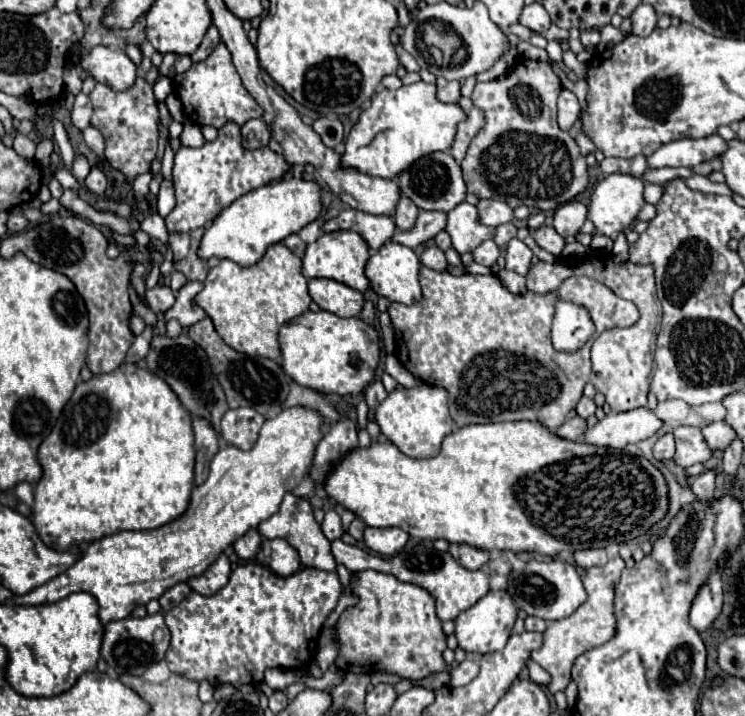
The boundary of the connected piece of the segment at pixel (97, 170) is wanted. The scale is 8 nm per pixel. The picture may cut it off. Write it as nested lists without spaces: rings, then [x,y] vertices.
[[[93,167],[91,173],[87,175],[87,179],[83,181],[83,185],[93,193],[93,195],[103,195],[105,189],[107,189],[107,175],[101,171],[101,167]]]

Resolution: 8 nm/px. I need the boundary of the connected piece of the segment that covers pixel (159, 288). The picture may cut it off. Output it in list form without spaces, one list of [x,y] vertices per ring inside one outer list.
[[[155,285],[153,289],[147,289],[145,291],[145,305],[151,307],[155,313],[165,313],[175,301],[175,295],[173,291],[167,287],[167,285]]]

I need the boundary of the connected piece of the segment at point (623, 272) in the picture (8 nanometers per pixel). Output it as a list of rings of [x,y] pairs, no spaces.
[[[587,259],[587,261],[581,261],[577,265],[539,261],[527,273],[527,289],[537,293],[537,295],[547,295],[551,291],[557,291],[561,287],[561,283],[573,275],[585,275],[585,277],[597,279],[599,283],[609,287],[615,295],[637,305],[640,318],[633,327],[609,329],[599,339],[595,339],[595,343],[591,347],[591,363],[593,363],[591,383],[595,385],[595,389],[599,393],[605,395],[613,413],[645,407],[647,393],[649,393],[649,375],[653,369],[653,349],[656,347],[657,335],[662,321],[662,307],[656,297],[653,267],[633,265],[629,261],[623,265],[615,265],[611,259],[607,259],[607,261]]]

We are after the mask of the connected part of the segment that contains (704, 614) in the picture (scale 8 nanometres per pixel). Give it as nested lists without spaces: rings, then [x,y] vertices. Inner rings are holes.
[[[713,569],[707,585],[703,585],[691,605],[689,621],[697,631],[705,631],[721,615],[723,609],[723,583],[719,571]]]

